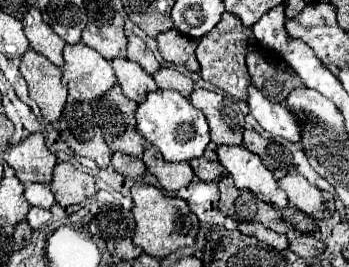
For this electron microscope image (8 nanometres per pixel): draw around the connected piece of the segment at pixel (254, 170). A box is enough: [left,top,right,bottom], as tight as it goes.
[216,145,288,209]

